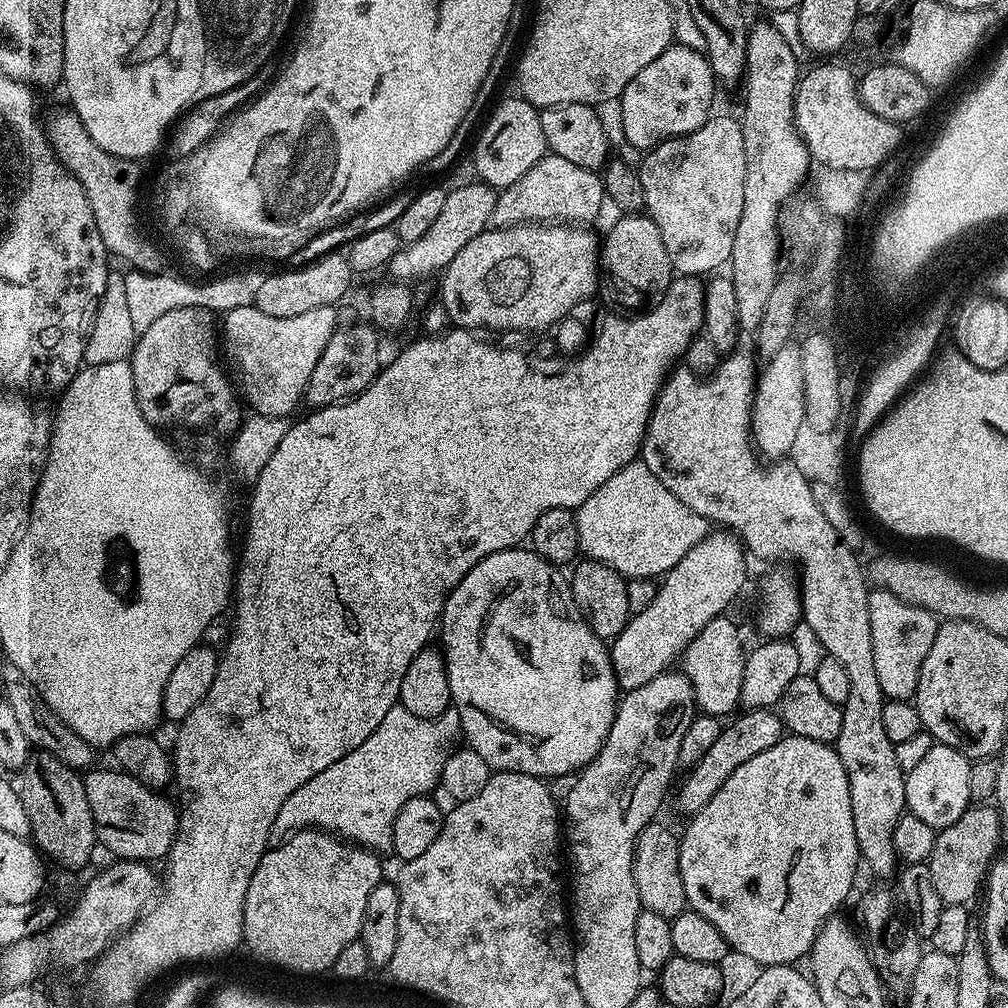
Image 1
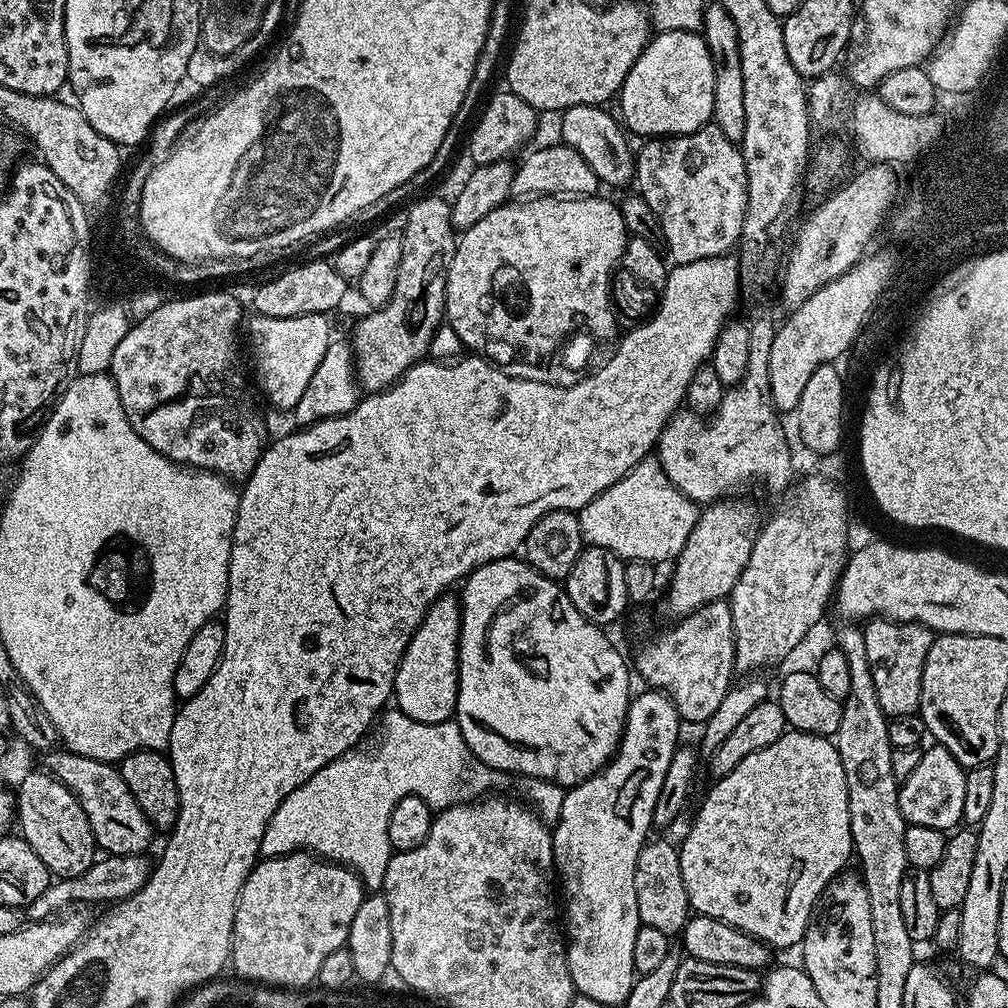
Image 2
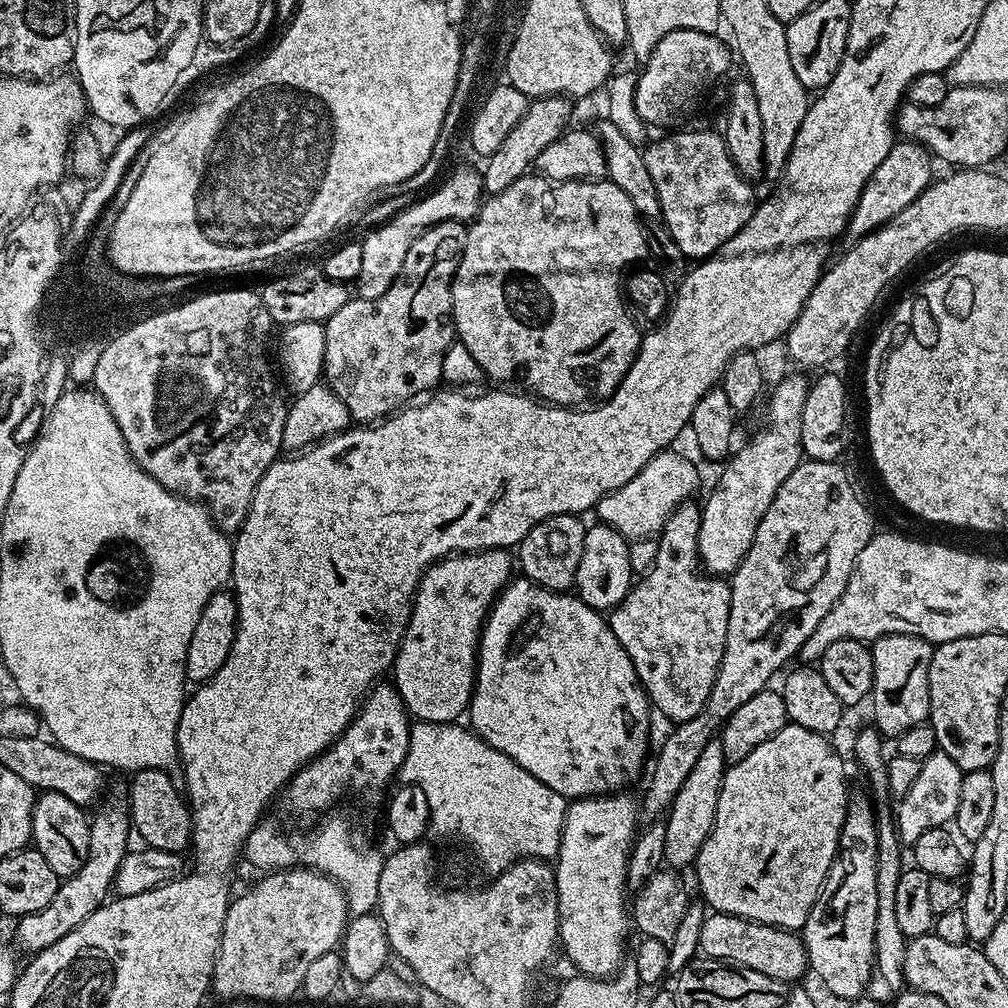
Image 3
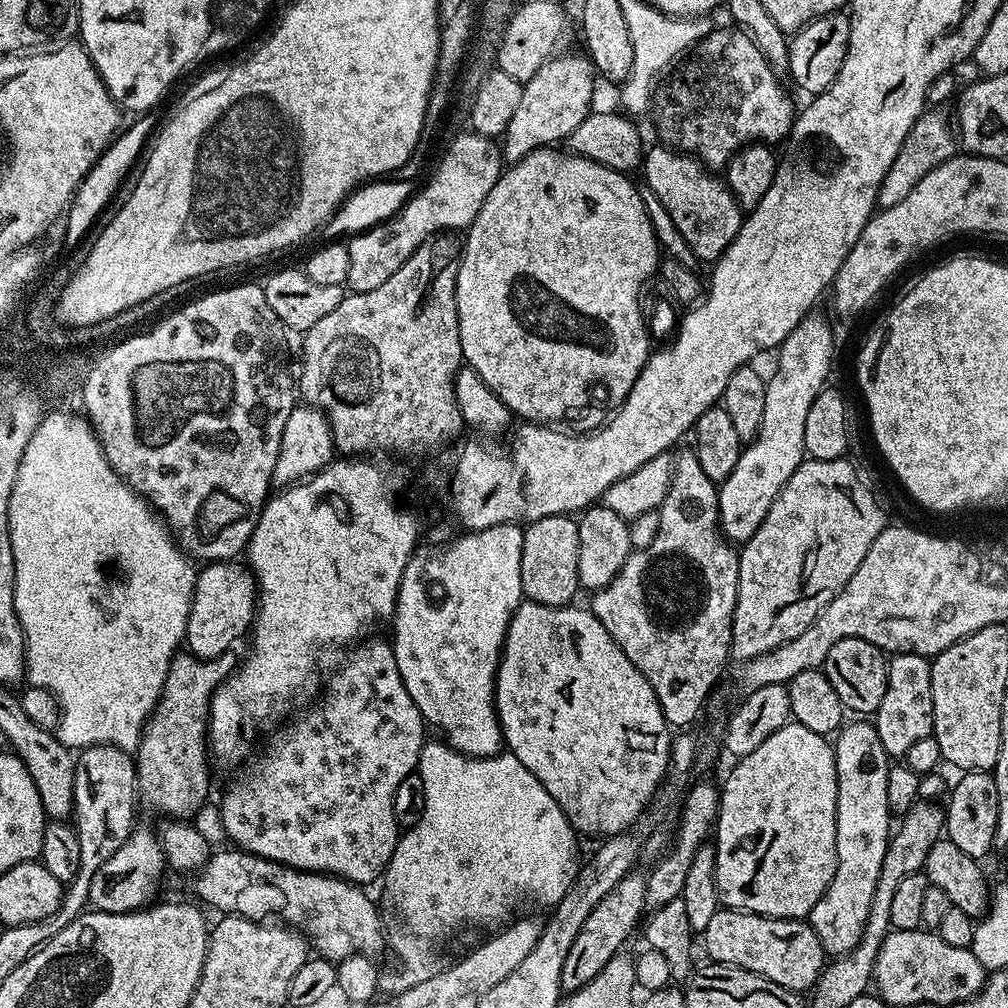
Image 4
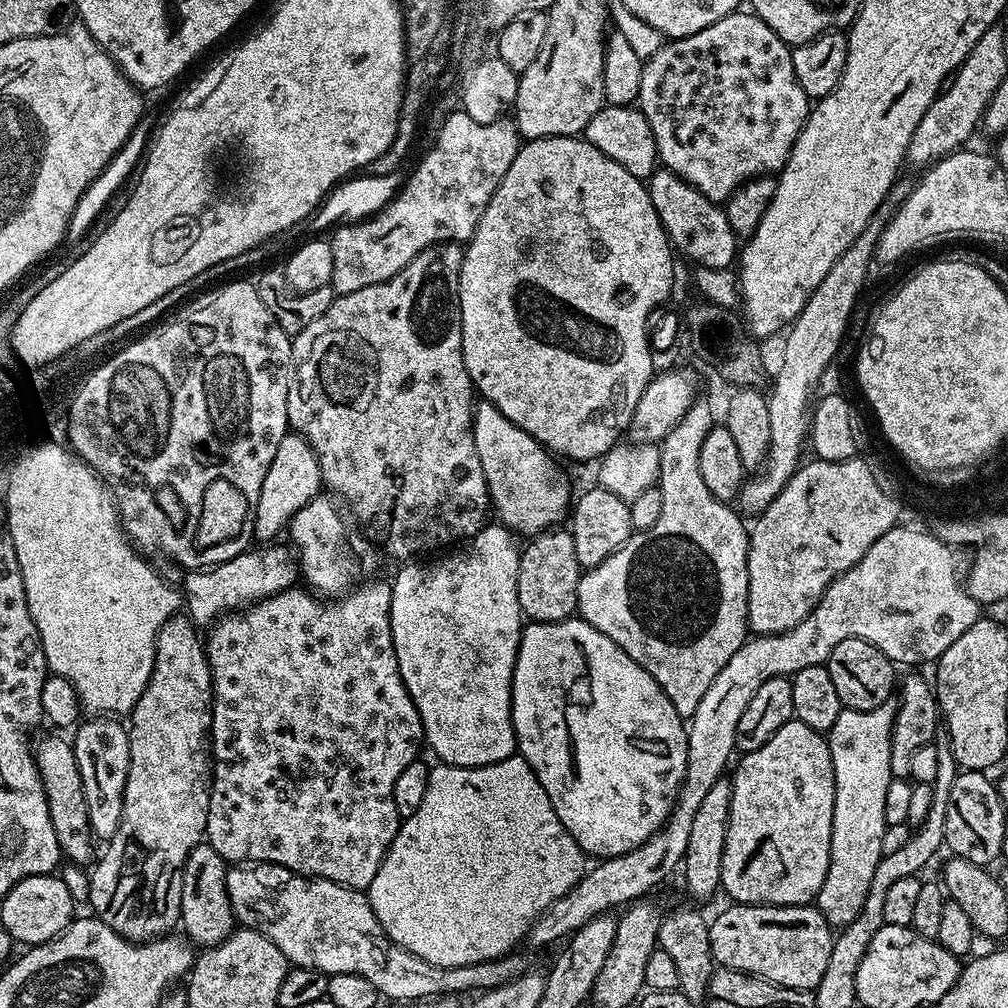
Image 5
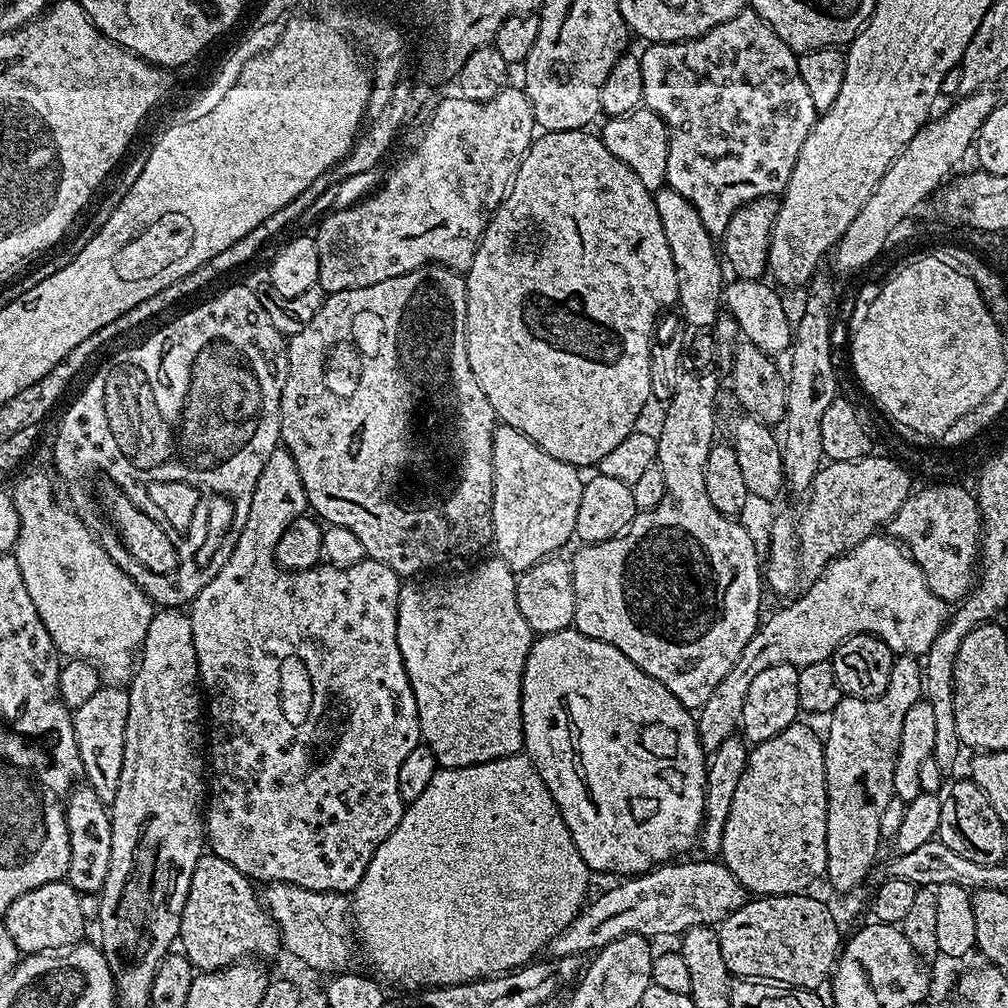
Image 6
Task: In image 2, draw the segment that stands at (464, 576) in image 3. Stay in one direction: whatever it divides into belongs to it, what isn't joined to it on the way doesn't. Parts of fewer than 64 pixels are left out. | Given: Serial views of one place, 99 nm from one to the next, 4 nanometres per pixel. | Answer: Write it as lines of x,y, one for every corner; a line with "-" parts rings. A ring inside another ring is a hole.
455,599
435,600
422,618
420,628
410,638
408,649
394,678
394,700
399,711
418,722
449,719
456,711
456,677
458,675
458,604

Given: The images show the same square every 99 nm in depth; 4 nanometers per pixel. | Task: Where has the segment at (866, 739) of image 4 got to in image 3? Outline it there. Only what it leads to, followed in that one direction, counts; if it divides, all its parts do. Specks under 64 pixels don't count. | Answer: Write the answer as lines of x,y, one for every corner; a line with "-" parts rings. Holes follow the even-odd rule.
853,795
848,801
848,813
840,835
839,855
848,869
840,885
812,905
802,929
804,949
808,951
811,975
816,975
840,1000
851,1002
865,995
864,987
874,980
874,921
878,919
878,886
876,859
878,834
877,809
867,795

